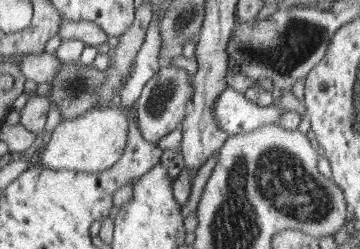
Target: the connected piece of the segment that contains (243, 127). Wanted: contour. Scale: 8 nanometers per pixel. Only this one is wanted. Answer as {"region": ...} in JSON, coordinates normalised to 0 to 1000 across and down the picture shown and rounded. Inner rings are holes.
{"region":[[[642,349],[622,353],[597,398],[592,442],[600,502],[639,546],[692,530],[725,502],[772,498],[786,450],[772,410],[767,426],[758,414],[744,430],[722,430]]]}

